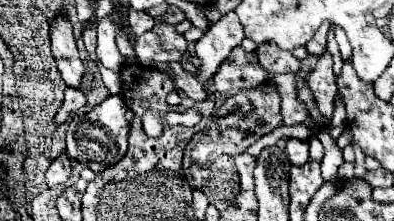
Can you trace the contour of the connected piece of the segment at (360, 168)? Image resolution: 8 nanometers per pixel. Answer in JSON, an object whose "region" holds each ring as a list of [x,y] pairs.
{"region":[[[351,141],[351,145],[353,145],[353,149],[355,149],[355,177],[357,177],[357,179],[363,179],[363,175],[367,173],[365,153],[361,151],[361,147],[359,147],[355,141]]]}

